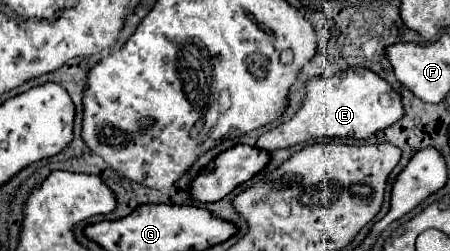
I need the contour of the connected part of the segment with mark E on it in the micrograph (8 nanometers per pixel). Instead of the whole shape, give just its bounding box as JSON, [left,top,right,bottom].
[257,68,405,150]

